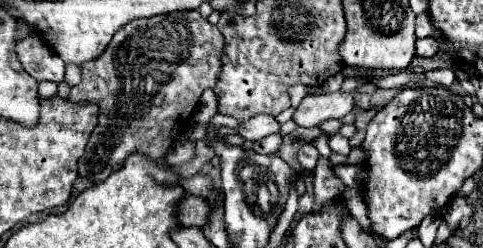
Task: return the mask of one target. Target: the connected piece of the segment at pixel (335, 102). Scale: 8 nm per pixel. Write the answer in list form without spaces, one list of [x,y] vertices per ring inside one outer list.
[[[307,93],[293,113],[293,121],[299,127],[317,127],[327,119],[341,119],[355,107],[349,93]]]

